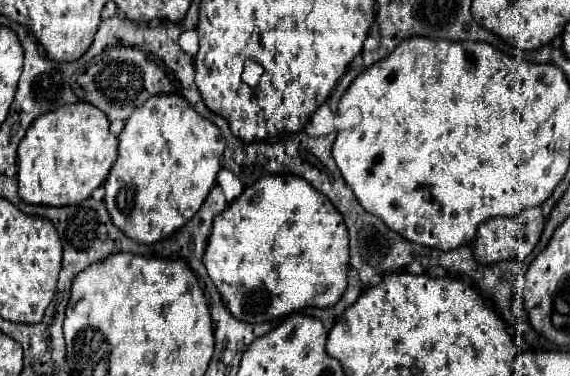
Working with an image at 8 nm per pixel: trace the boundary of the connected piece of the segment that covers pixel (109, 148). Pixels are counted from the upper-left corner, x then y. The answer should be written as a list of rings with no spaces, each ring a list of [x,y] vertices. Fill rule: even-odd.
[[[86,101],[44,113],[32,121],[24,141],[18,145],[18,189],[22,201],[60,207],[90,197],[104,183],[118,155],[118,137],[108,127],[108,117]]]

